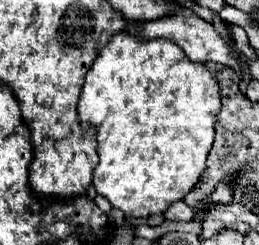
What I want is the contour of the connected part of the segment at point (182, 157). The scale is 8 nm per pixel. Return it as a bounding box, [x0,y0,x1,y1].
[79,30,219,218]

